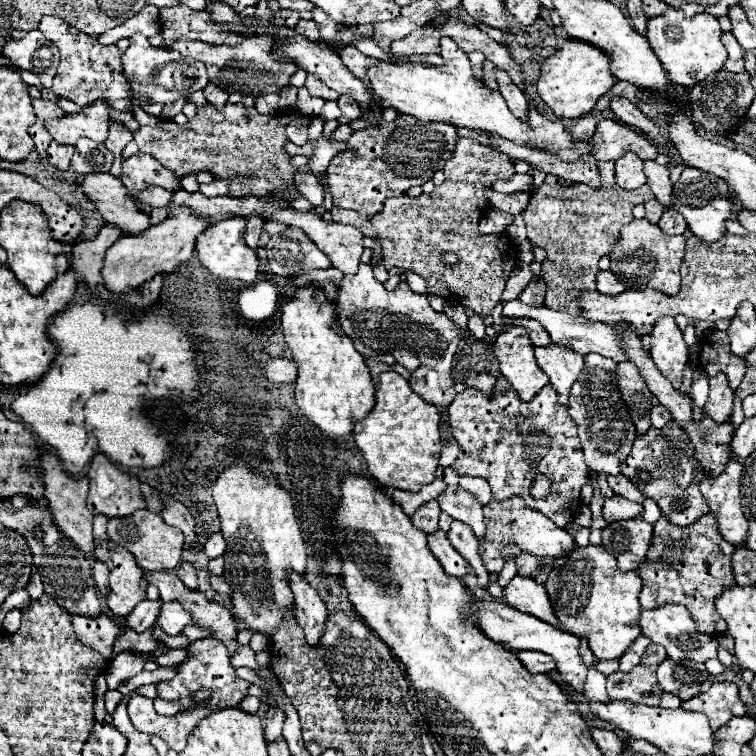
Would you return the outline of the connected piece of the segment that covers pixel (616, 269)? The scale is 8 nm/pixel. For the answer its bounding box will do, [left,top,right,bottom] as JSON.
[609,220,685,294]

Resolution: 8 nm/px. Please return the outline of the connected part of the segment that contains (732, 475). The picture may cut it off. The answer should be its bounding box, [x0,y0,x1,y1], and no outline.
[701,458,747,546]

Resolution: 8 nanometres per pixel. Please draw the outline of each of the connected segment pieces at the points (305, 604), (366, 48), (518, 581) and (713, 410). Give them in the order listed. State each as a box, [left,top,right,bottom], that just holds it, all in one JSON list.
[[287,572,327,646],[355,38,390,61],[503,576,563,628],[705,372,733,422]]

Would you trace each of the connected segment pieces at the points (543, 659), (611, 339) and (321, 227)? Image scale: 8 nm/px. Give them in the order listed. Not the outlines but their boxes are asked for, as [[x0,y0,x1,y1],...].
[[513,650,555,674],[505,298,627,362],[273,192,365,274]]

